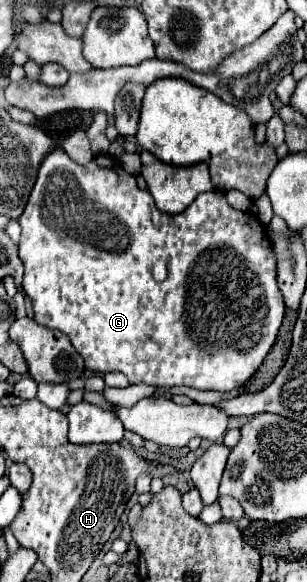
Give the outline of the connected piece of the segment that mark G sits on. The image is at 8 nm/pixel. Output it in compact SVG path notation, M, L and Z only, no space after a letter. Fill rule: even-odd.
M58 148L50 152L38 172L38 180L32 188L32 194L28 198L28 204L24 208L24 214L20 216L22 236L20 236L20 260L24 262L24 282L22 290L28 298L32 298L34 306L34 320L46 328L64 332L78 354L84 358L86 368L94 372L110 372L120 370L128 376L130 384L146 382L160 388L172 388L172 386L190 386L198 390L214 390L214 392L230 392L234 388L240 388L260 366L260 362L266 358L270 348L276 342L278 328L284 318L284 302L282 294L278 290L276 282L276 258L270 250L268 236L260 220L250 212L240 212L228 206L224 192L210 190L200 194L184 212L180 214L164 214L156 208L154 198L148 190L140 190L136 186L136 176L126 174L120 168L120 162L110 160L106 162L106 154L96 156L88 166L80 166L68 158L68 154ZM164 258L168 264L168 278L164 282L156 282L152 278L152 264Z

